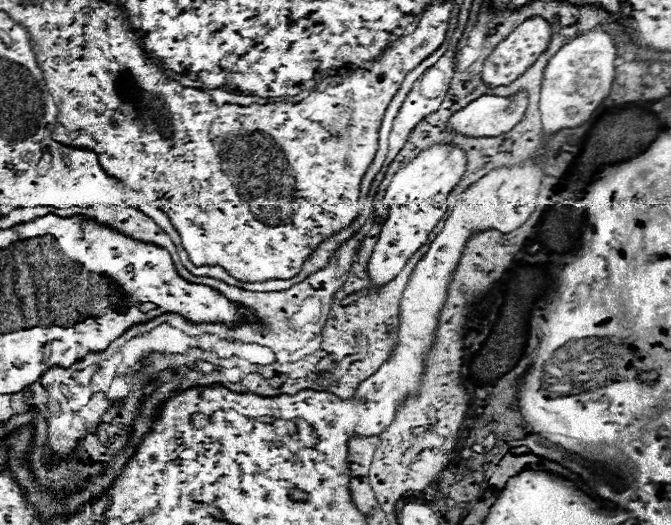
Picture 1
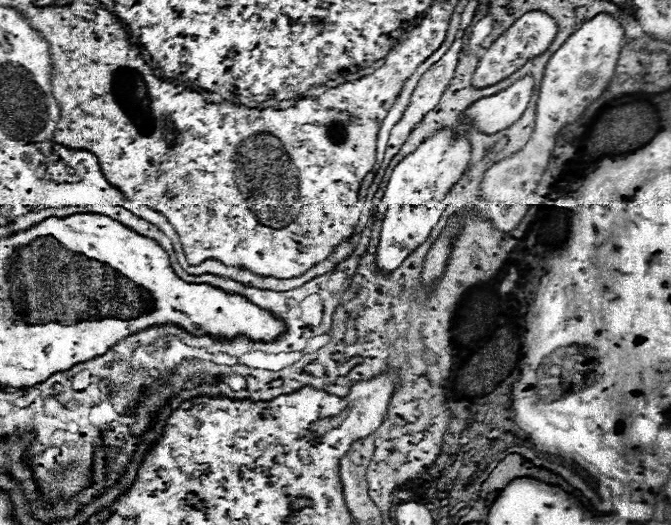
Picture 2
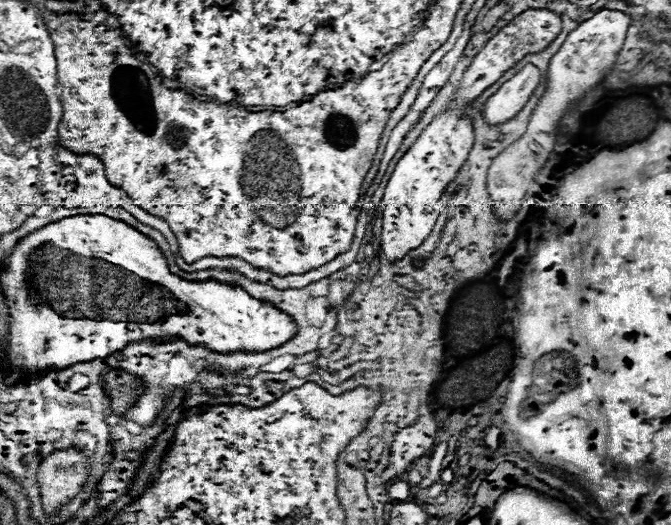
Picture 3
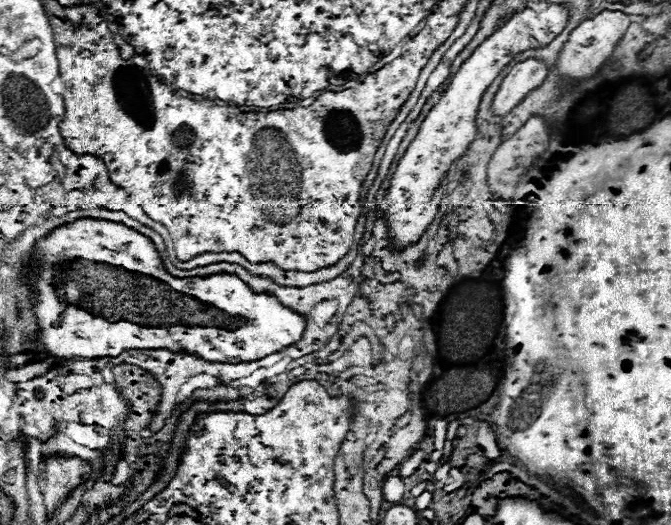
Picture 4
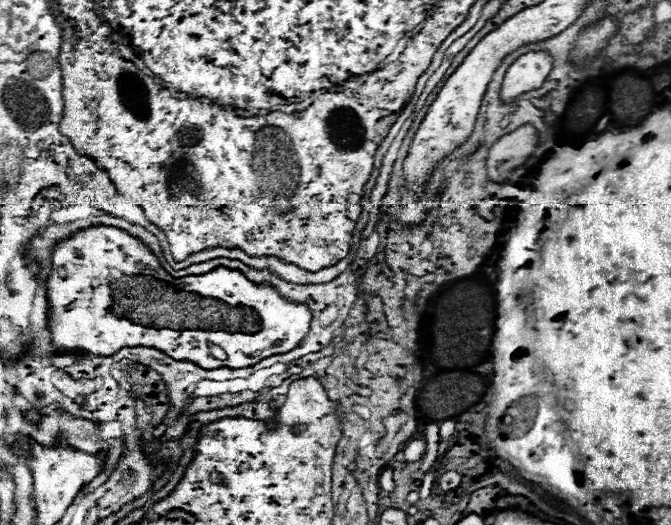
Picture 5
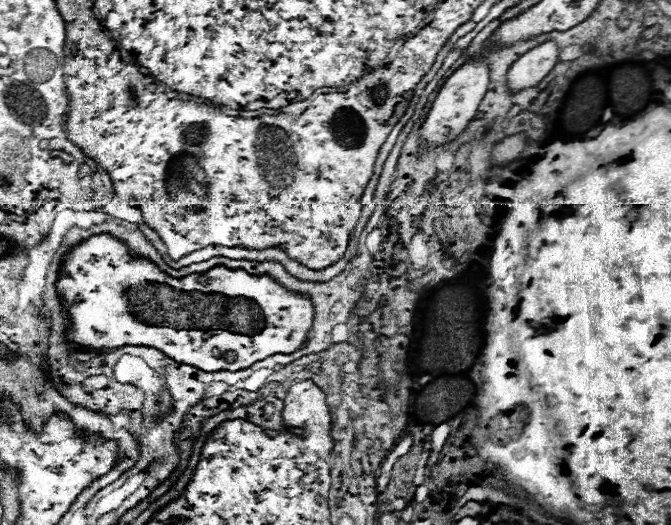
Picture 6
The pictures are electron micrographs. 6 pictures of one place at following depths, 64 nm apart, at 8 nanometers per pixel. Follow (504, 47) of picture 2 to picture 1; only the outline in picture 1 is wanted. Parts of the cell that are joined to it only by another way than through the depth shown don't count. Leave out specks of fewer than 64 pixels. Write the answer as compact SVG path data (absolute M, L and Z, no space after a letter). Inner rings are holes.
M530 18L526 20L524 24L520 24L504 42L500 42L494 52L486 58L484 62L484 68L482 68L482 80L486 84L492 84L492 86L506 86L510 82L514 82L516 78L520 78L536 60L538 56L548 48L550 44L550 38L552 38L552 32L550 32L550 26L548 22L540 20L540 18Z

